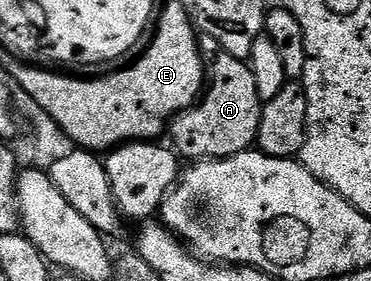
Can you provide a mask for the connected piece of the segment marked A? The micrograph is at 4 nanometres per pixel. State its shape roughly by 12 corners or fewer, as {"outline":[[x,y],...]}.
{"outline":[[216,50],[201,98],[169,124],[187,161],[249,151],[259,83]]}

